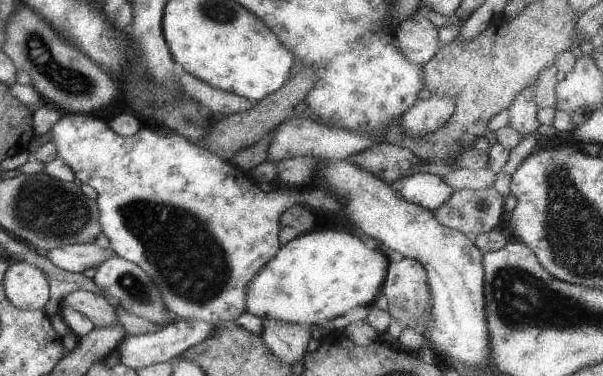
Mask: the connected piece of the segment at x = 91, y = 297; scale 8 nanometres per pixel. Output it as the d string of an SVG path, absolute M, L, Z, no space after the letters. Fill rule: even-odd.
M78 290L68 293L60 305L62 308L72 307L74 311L82 313L94 323L95 327L110 327L120 323L115 304L92 291Z

